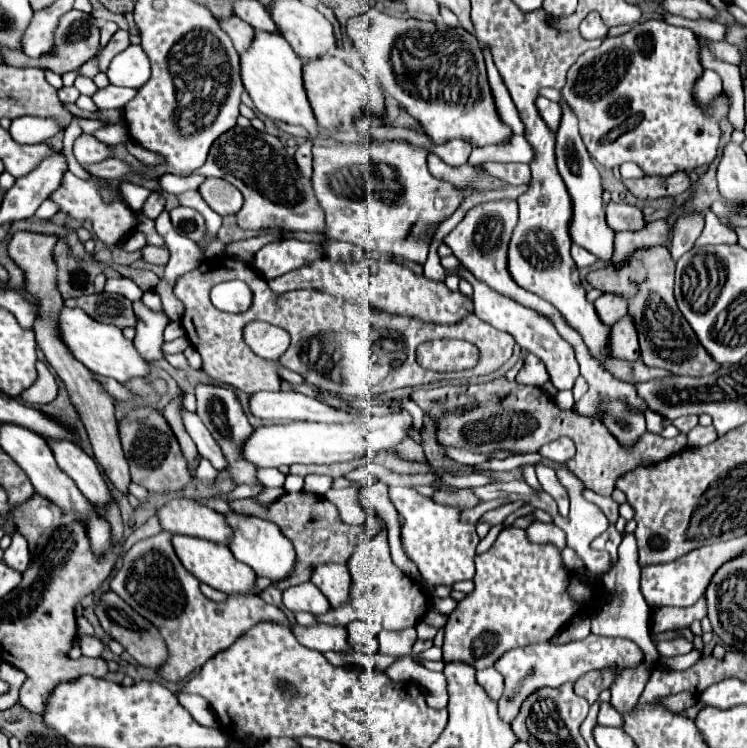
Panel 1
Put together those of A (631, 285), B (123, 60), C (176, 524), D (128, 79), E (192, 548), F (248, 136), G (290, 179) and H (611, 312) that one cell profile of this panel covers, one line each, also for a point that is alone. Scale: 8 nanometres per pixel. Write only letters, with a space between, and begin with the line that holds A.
A
B D
C
E
F G
H

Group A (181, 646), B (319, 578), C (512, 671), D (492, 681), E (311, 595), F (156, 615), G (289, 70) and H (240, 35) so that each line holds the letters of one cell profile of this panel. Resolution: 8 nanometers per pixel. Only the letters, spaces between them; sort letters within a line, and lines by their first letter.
A F
B
C
D
E
G
H

